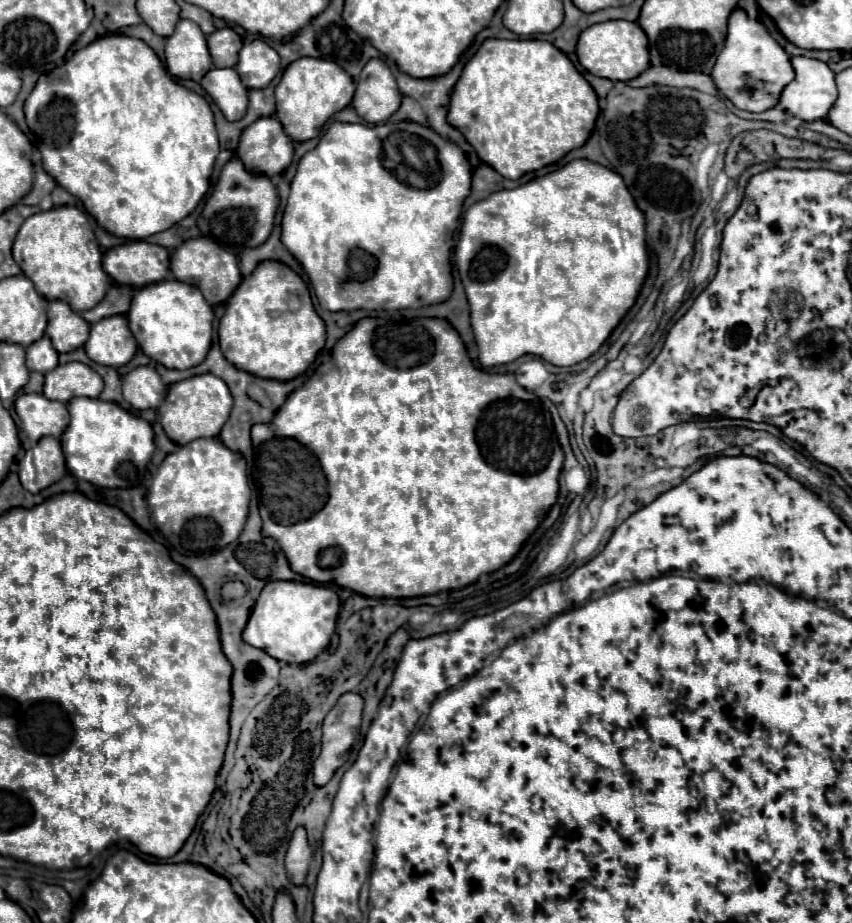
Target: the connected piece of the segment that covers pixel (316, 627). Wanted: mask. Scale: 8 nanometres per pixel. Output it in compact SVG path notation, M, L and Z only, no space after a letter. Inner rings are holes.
M299 581L267 582L267 588L263 588L251 612L247 628L243 630L243 640L265 650L275 660L289 664L311 662L323 648L327 648L331 634L335 632L339 608L339 596L326 585Z

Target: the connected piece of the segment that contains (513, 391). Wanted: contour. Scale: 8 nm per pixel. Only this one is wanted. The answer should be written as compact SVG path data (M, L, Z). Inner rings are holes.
M363 318L335 344L329 362L318 366L306 383L289 394L271 424L255 424L251 438L257 452L257 468L263 472L259 474L261 502L269 502L267 506L259 506L263 516L263 536L275 538L283 548L291 570L313 582L337 582L339 586L367 598L415 598L465 588L481 574L495 572L509 564L557 500L563 450L549 410L533 392L529 394L517 384L515 374L489 374L475 368L461 336L447 320L413 318L387 322L381 318ZM359 332L361 338L353 338L353 334ZM395 354L403 354L403 358L397 360Z

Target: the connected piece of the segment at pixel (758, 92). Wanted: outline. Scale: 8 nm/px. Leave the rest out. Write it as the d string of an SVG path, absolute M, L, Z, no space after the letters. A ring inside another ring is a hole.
M735 8L729 16L725 48L717 56L711 78L719 94L729 98L737 108L749 112L765 112L779 104L779 96L783 88L795 78L795 72L789 54L769 34L767 26L759 20L751 20L745 10Z

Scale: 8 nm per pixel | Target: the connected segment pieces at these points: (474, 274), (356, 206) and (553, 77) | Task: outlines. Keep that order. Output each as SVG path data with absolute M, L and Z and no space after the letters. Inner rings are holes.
M573 160L551 174L539 176L513 190L495 192L495 196L489 196L487 200L473 204L463 214L461 236L459 236L459 244L455 246L455 264L459 268L459 276L461 276L461 282L465 286L465 294L471 306L471 326L475 332L475 340L479 346L479 362L483 368L507 364L525 354L541 356L543 360L555 366L571 366L595 354L599 346L607 340L607 336L613 332L613 328L627 314L627 310L635 304L635 298L647 276L647 266L649 266L647 248L645 248L643 212L639 212L639 208L635 206L635 200L631 200L631 194L627 192L627 186L623 184L623 178L617 172L601 164L595 164L591 160Z
M333 122L319 144L307 152L297 166L297 174L291 182L291 194L283 214L283 234L281 242L287 250L301 262L305 274L309 276L311 288L321 308L331 312L339 310L403 310L403 308L423 308L431 304L445 302L453 292L451 274L451 248L453 234L459 228L463 200L471 194L471 164L467 162L463 150L451 140L439 136L429 126L415 122L399 124L347 124ZM395 130L405 130L411 134L421 134L437 148L437 160L441 166L441 180L433 188L413 188L399 182L385 166L381 158L383 138ZM355 248L371 252L377 256L377 272L365 282L347 280L347 254Z
M489 38L465 64L451 94L447 120L463 132L485 164L495 168L503 178L519 180L523 174L555 164L567 152L581 148L587 142L597 116L599 104L595 90L573 66L573 62L551 42Z

